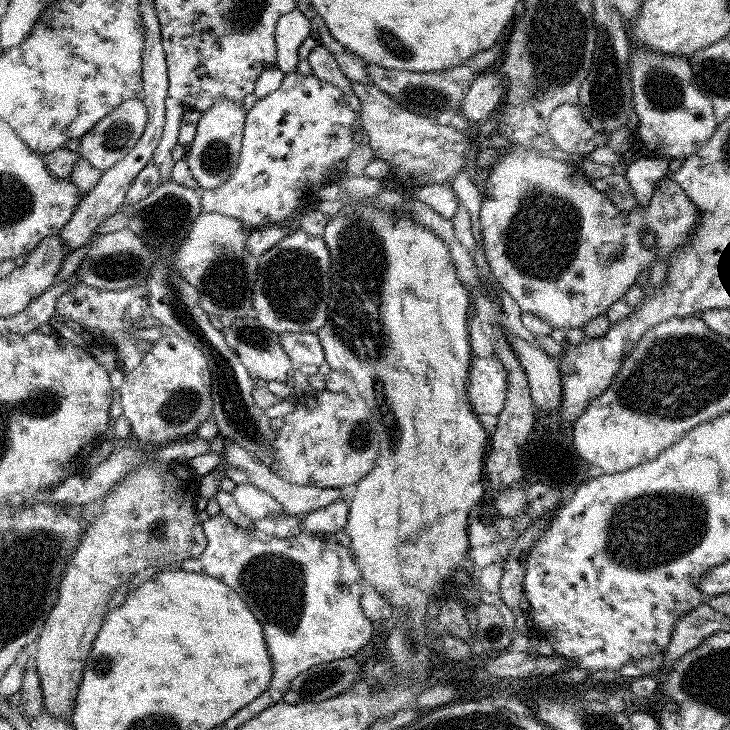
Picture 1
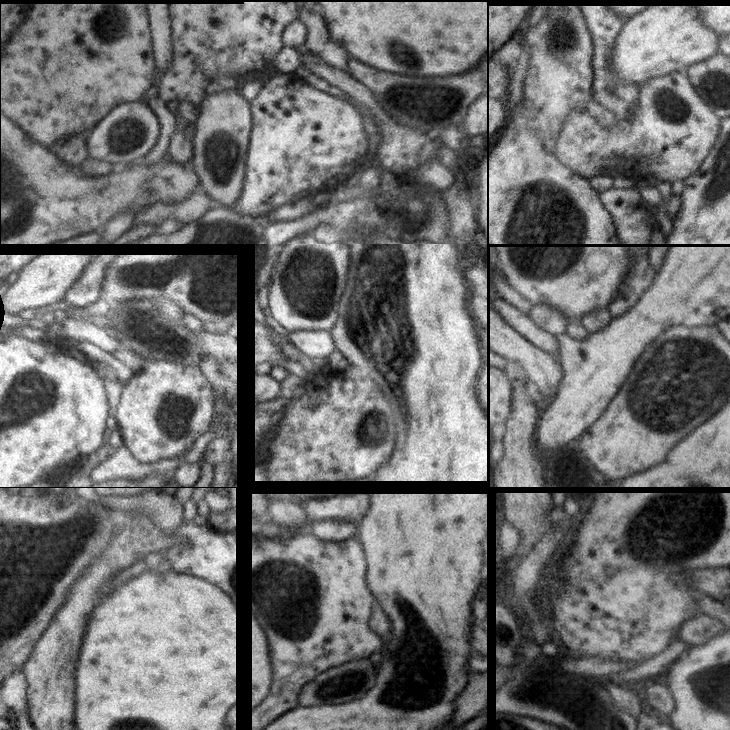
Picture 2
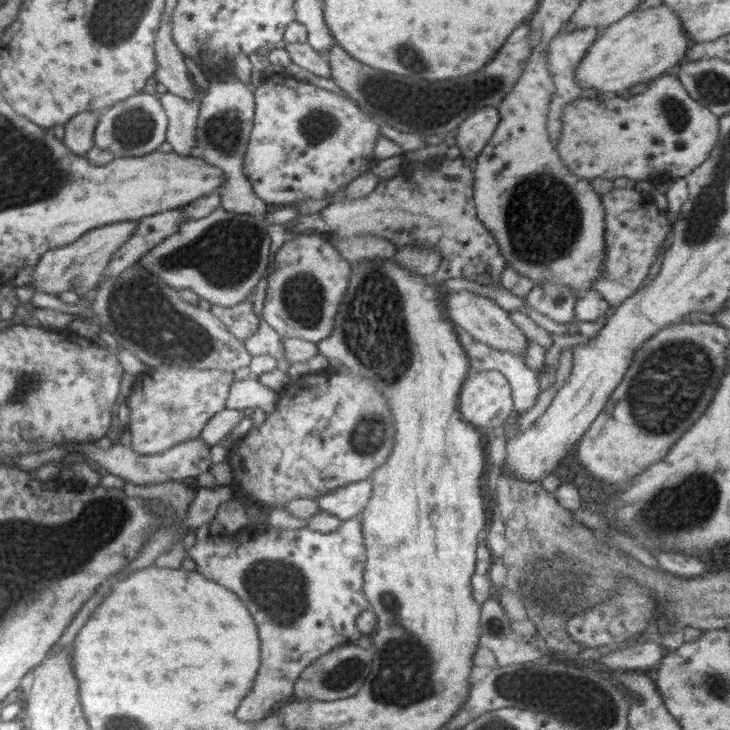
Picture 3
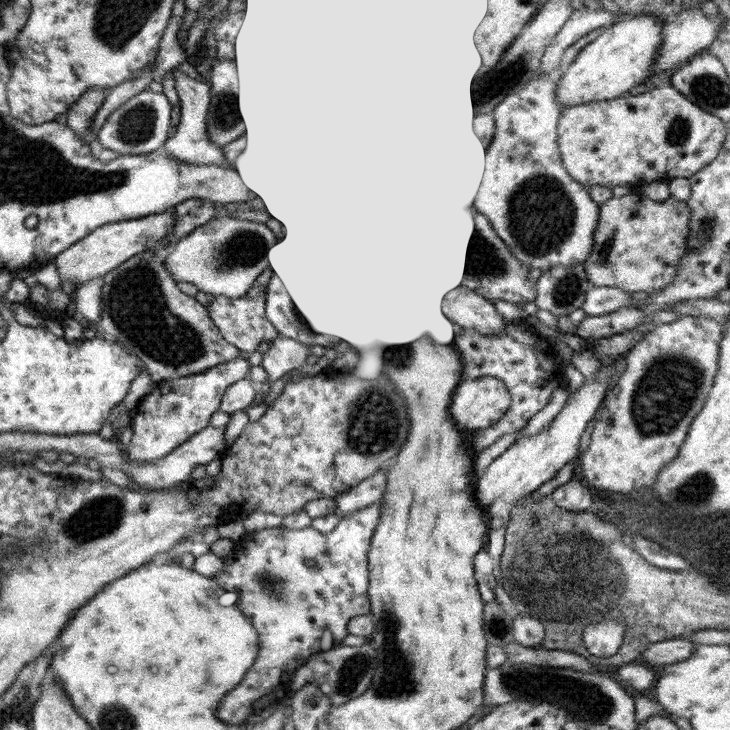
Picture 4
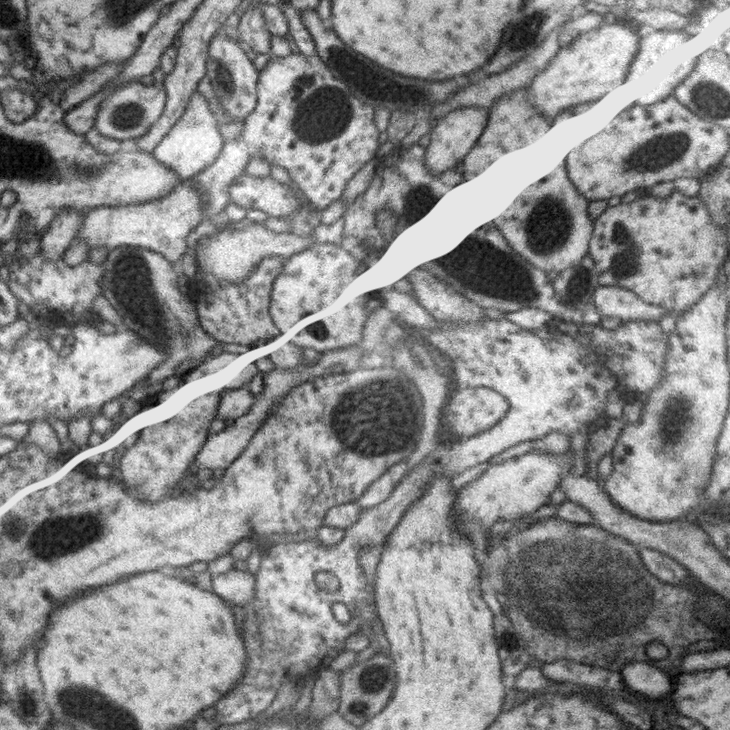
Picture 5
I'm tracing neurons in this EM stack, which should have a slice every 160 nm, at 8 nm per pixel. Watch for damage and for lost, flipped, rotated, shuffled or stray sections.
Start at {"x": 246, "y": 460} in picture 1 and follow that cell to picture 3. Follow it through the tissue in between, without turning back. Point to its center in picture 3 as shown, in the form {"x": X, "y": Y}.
{"x": 348, "y": 502}

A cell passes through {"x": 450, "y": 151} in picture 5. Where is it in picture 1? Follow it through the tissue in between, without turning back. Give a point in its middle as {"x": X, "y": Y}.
{"x": 484, "y": 97}

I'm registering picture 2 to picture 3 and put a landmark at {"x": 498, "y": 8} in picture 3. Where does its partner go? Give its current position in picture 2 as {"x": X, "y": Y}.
{"x": 500, "y": 14}

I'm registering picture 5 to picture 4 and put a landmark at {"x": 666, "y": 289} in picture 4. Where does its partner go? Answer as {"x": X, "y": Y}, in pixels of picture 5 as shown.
{"x": 668, "y": 292}

